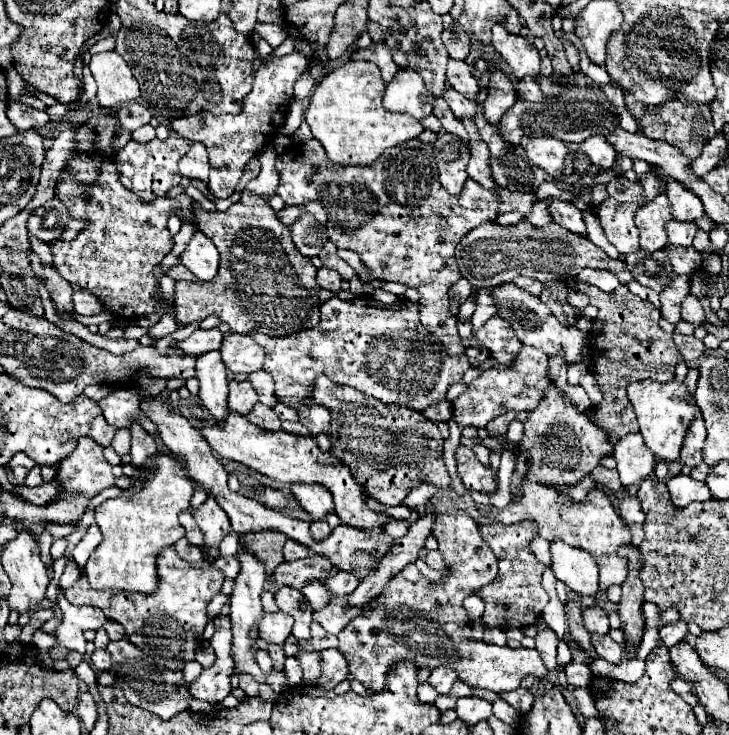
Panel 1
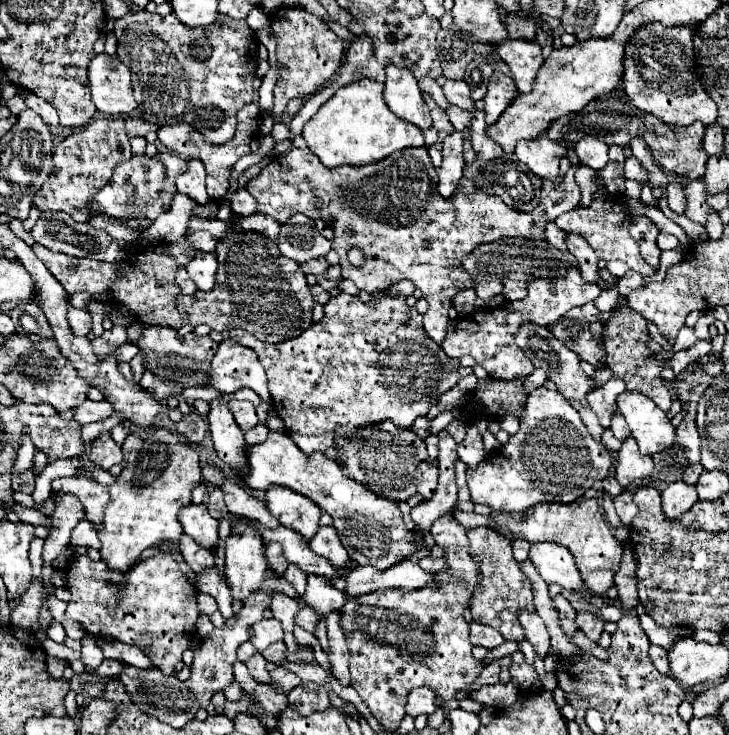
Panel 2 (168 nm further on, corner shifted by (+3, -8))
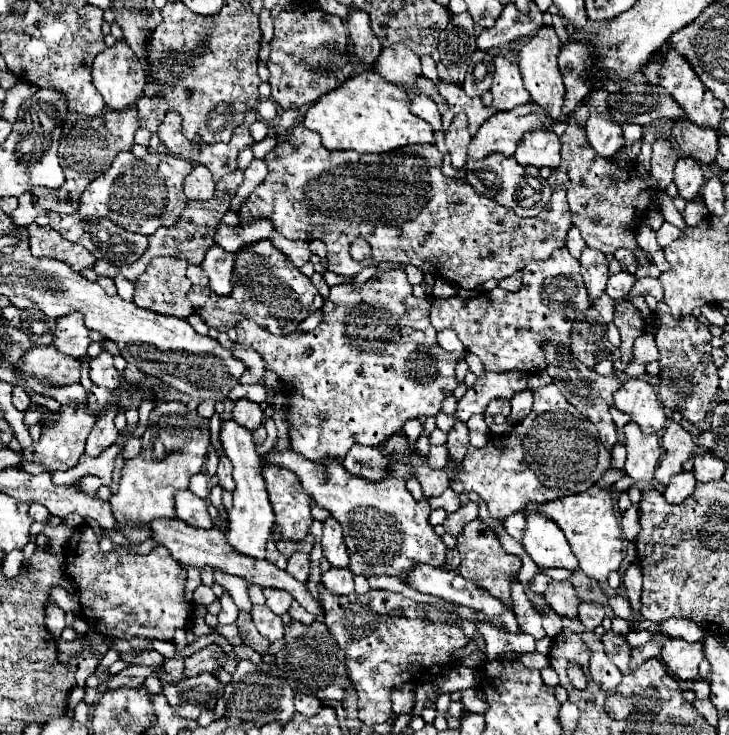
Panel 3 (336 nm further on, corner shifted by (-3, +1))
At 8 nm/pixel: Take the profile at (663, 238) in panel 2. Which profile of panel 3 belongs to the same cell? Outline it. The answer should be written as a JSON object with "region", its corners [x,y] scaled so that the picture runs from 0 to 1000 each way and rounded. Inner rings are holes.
{"region":[[[911,302],[905,307],[905,313],[900,313],[900,327],[903,327],[903,335],[905,337],[914,337],[919,329],[925,329],[927,324],[933,321],[933,313],[916,302]]]}

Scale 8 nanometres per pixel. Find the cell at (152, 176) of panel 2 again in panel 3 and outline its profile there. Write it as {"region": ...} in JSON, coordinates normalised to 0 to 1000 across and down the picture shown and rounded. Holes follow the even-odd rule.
{"region":[[[165,207],[154,226],[121,250],[110,267],[107,291],[112,297],[148,297],[170,313],[206,321],[222,307],[241,305],[258,280],[250,248],[261,231],[263,223],[258,218],[230,207],[203,207],[198,215],[187,215],[181,207]]]}

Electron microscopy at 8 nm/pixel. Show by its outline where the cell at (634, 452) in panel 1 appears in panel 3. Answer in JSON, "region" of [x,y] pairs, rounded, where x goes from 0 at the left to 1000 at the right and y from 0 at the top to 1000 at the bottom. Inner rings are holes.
{"region":[[[864,574],[856,580],[856,590],[859,590],[859,612],[861,612],[861,623],[859,623],[859,645],[870,653],[870,656],[892,656],[897,650],[897,639],[903,634],[908,610],[905,610],[905,599],[900,590],[883,590],[878,585],[878,580],[872,580],[872,574]]]}

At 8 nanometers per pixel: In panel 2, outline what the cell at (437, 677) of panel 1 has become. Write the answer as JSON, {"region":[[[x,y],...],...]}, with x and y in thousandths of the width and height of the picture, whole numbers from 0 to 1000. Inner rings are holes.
{"region":[[[573,935],[573,937],[568,937],[568,940],[562,943],[562,948],[560,948],[557,970],[565,973],[565,976],[571,976],[571,973],[576,973],[576,970],[590,973],[590,970],[595,970],[598,962],[601,962],[598,951],[601,951],[601,946],[595,946],[595,940],[590,940],[587,935],[584,935],[584,937],[582,937],[582,935]]]}

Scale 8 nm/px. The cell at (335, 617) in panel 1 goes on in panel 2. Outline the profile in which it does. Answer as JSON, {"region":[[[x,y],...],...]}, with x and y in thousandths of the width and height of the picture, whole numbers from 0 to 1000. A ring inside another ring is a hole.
{"region":[[[414,826],[406,837],[406,850],[412,850],[414,856],[431,861],[433,853],[436,853],[436,845],[439,845],[439,837],[431,834],[425,826]]]}

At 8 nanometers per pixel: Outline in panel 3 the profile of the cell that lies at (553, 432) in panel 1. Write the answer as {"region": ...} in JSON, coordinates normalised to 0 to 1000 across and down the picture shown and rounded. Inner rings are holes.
{"region":[[[752,522],[733,533],[727,566],[702,582],[705,585],[694,593],[672,596],[664,610],[645,607],[628,645],[615,637],[617,664],[626,672],[653,669],[680,707],[716,697],[724,683],[746,686],[801,669],[837,637],[837,615],[826,607],[818,580],[793,563],[763,522]]]}

